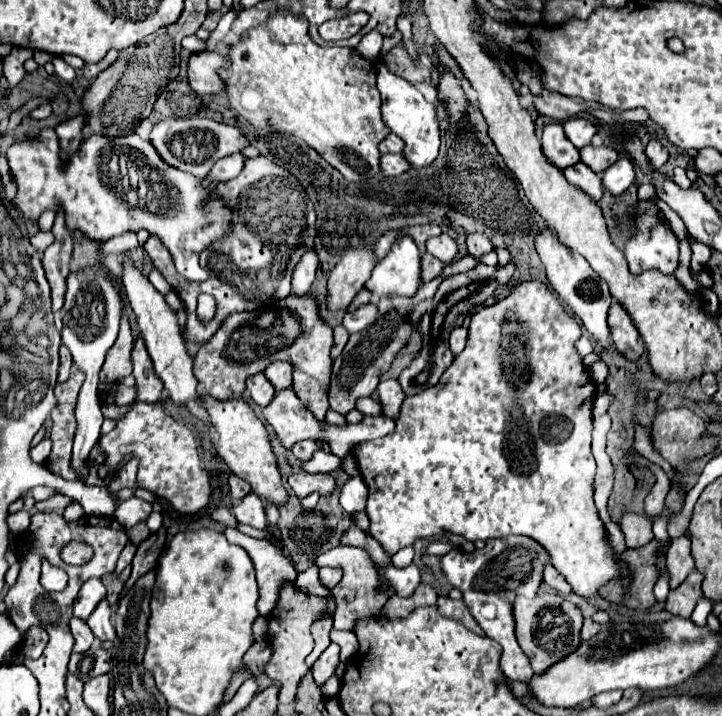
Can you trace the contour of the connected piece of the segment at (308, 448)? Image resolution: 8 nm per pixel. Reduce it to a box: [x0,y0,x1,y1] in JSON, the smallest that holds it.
[293,441,319,461]

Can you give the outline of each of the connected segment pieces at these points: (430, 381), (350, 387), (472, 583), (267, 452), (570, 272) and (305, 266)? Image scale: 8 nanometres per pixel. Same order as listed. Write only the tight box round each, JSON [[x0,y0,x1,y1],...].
[[399,261,515,395],[329,315,411,415],[441,535,549,681],[201,395,287,503],[535,229,613,351],[293,249,319,295]]

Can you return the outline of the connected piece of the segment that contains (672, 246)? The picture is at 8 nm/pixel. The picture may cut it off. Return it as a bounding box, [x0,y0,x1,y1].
[625,201,679,275]

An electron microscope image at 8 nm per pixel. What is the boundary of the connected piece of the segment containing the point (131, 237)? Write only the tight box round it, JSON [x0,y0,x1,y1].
[101,232,138,255]

